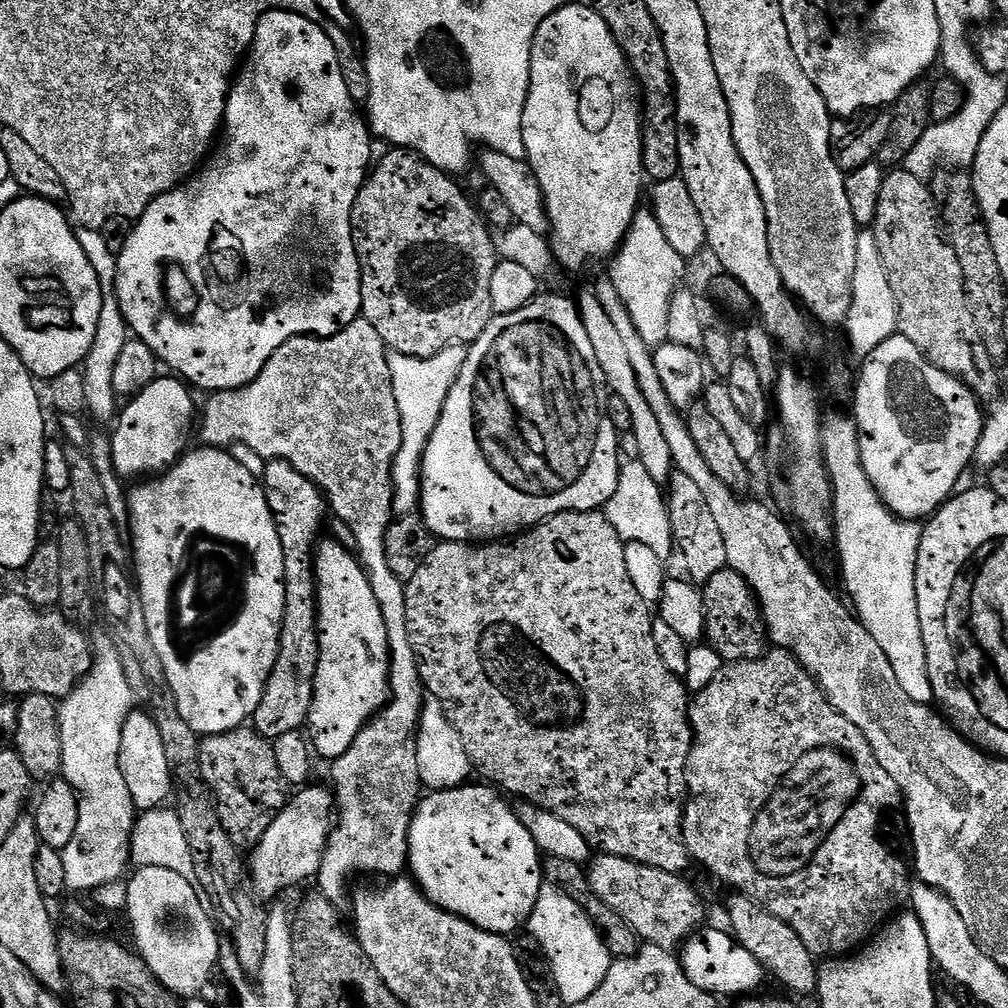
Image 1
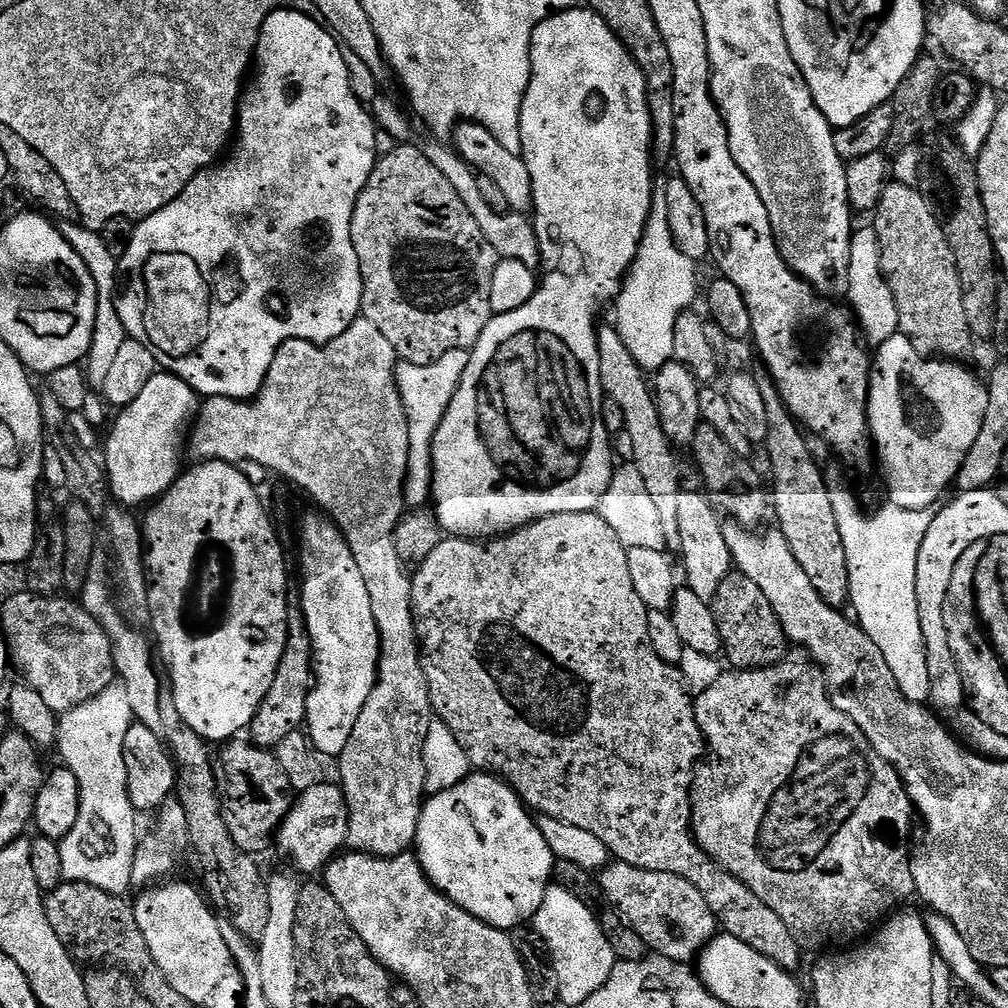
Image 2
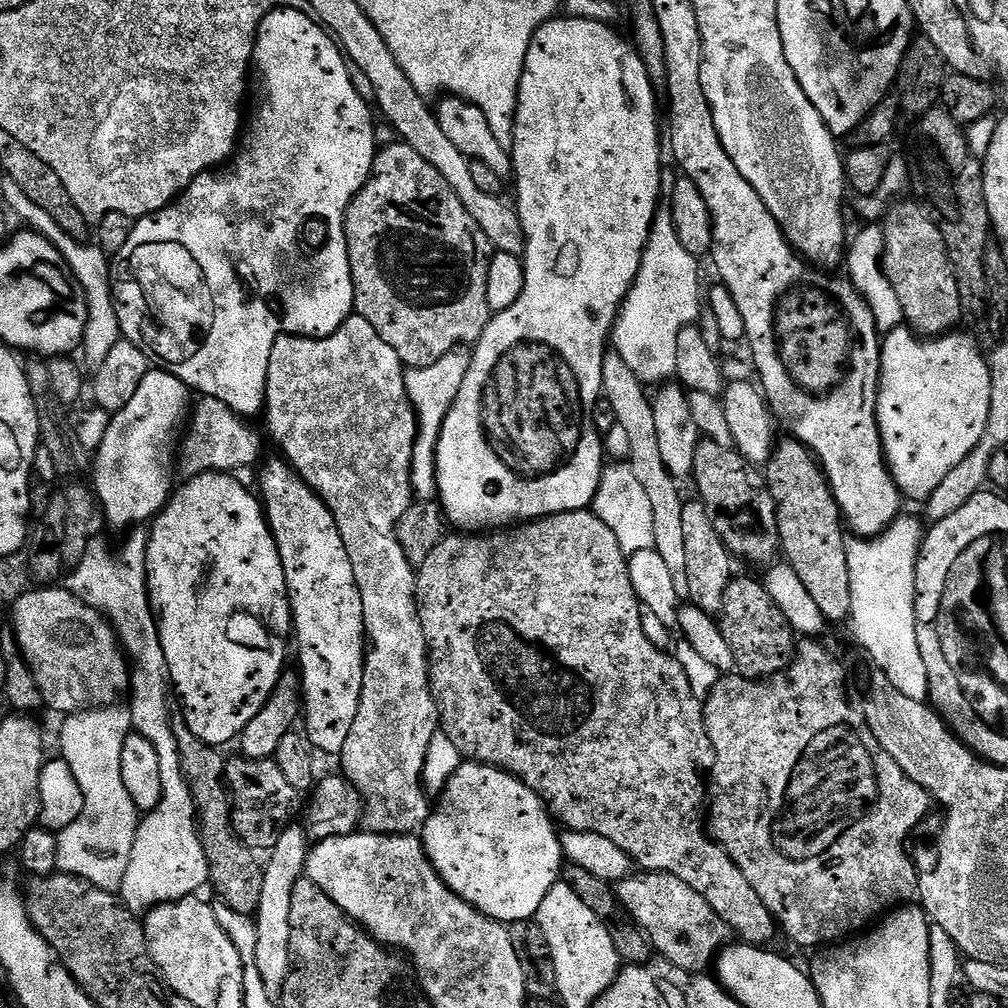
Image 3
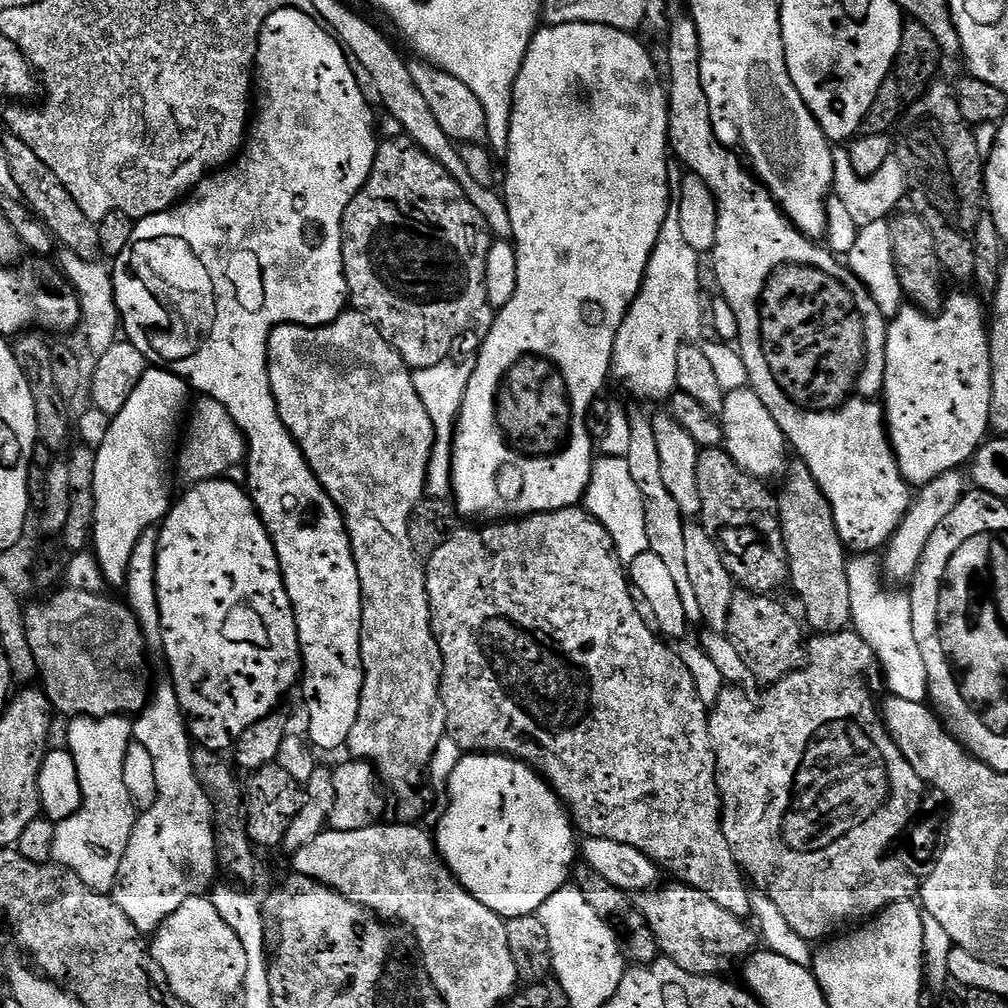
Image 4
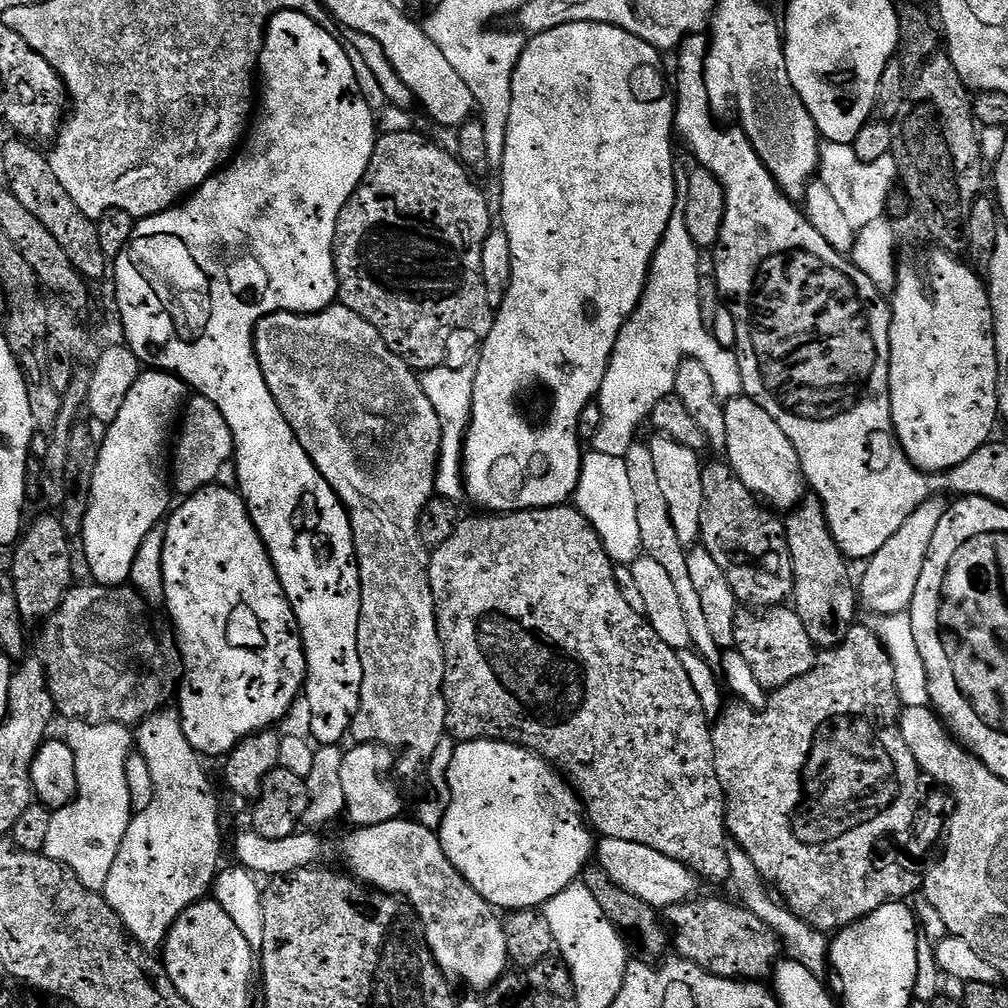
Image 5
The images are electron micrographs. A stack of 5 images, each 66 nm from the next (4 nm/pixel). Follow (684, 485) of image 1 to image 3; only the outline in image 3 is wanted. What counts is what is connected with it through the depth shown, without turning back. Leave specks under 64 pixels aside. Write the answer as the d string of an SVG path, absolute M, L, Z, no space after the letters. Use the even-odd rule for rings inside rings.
M699 502L685 503L682 510L682 531L686 541L686 586L687 599L698 610L706 610L706 614L719 617L722 610L722 598L726 598L726 586L734 578L732 563L734 557L718 538L718 530L710 522L710 514Z

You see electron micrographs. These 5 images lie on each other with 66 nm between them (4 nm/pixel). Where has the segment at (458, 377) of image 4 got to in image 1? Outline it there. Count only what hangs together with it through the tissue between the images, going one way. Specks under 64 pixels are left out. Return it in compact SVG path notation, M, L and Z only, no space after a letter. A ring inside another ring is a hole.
M451 344L430 358L414 358L394 351L388 353L390 378L394 386L394 402L398 402L398 414L402 422L402 446L398 448L398 458L394 458L392 467L392 510L396 516L413 515L420 507L420 464L424 461L424 451L434 434L444 409L446 398L462 370L468 357L468 348L463 344Z

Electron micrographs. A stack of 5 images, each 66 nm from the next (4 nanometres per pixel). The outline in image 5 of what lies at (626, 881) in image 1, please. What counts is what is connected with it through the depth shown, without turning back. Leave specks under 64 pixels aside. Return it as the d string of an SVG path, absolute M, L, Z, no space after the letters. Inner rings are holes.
M689 898L683 900L681 904L672 904L666 910L666 924L670 929L670 940L674 945L674 952L677 957L681 960L689 960L690 962L694 962L698 965L702 970L706 970L710 974L714 974L715 976L721 976L722 978L726 978L727 980L735 980L739 978L744 982L760 982L765 978L763 976L771 977L773 975L774 969L781 959L782 956L782 943L777 936L777 934L760 918L758 918L757 914L752 914L750 910L746 907L741 906L739 903L733 902L731 904L728 900L700 900L701 898Z

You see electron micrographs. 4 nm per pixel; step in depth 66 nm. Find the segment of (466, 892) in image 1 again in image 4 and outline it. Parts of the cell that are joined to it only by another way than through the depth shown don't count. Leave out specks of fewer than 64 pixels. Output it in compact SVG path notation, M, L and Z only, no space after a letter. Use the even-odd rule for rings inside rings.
M503 754L461 755L458 766L454 766L454 774L450 774L448 779L446 796L449 796L448 809L445 810L436 832L434 831L436 848L440 852L441 860L456 875L457 882L470 894L474 894L474 898L478 898L478 902L482 902L482 906L490 906L490 910L494 910L494 914L505 918L531 916L539 913L540 907L546 902L546 898L550 898L550 894L554 894L559 888L563 888L569 883L570 873L578 860L578 840L576 844L578 832L564 803L556 797L556 793L548 785L547 780L532 765L523 764L522 761Z

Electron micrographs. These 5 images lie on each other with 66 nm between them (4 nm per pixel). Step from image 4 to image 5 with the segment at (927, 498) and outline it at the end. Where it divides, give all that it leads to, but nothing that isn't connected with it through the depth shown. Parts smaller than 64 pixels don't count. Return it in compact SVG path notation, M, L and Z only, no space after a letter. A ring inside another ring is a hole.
M932 496L886 541L886 546L878 550L871 560L863 565L864 577L858 580L858 600L876 616L898 616L907 613L912 606L914 590L918 586L918 578L922 574L922 566L926 566L926 554L930 550L930 542L934 542L934 533L938 530L938 522L948 513L949 501L943 496Z

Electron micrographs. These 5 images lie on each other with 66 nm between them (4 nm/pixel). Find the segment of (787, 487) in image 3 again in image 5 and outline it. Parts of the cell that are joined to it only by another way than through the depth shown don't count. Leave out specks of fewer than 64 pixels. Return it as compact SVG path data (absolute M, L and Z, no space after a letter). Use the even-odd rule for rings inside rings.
M805 495L787 513L784 537L794 566L794 586L790 600L798 618L802 618L802 626L806 626L806 634L810 634L810 642L814 642L817 649L836 648L846 638L852 625L857 623L858 588L854 576L852 580L848 573L849 561L828 525L824 503L817 500L815 495Z

